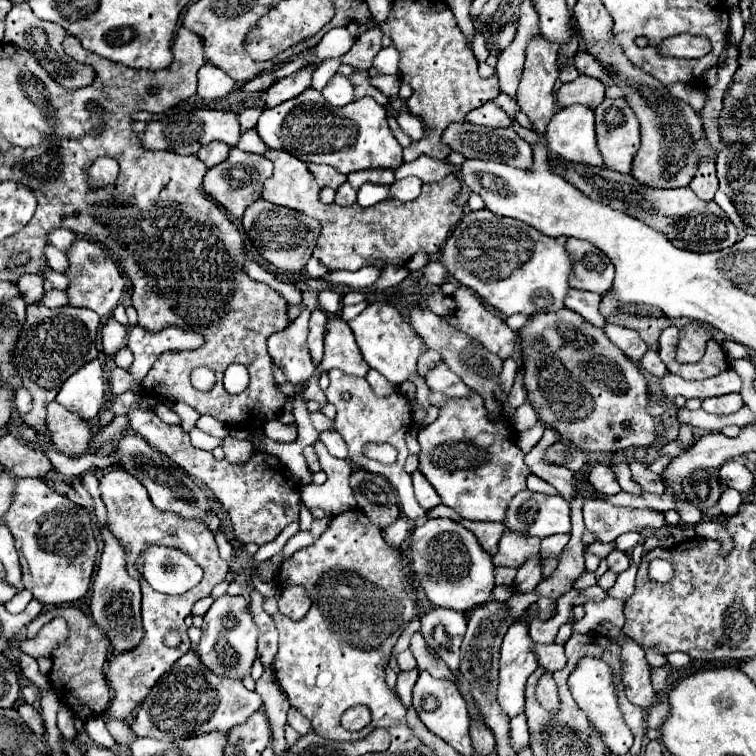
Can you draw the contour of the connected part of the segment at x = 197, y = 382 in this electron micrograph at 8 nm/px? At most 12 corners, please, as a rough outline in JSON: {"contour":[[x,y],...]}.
{"contour":[[200,366],[191,373],[197,390],[209,391],[216,383],[210,368]]}

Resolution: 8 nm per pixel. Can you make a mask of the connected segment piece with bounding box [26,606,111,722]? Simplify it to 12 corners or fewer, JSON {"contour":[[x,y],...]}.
{"contour":[[56,606],[26,626],[36,638],[46,616],[68,622],[48,674],[78,720],[108,710],[102,666],[110,642],[90,616]]}

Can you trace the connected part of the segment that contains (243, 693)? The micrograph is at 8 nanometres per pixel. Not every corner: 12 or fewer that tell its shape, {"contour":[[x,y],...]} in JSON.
{"contour":[[186,652],[142,700],[136,736],[228,732],[262,706]]}

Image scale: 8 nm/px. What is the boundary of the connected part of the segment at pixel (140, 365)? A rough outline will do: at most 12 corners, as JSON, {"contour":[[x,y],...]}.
{"contour":[[180,326],[128,332],[134,362],[132,392],[142,396],[142,380],[164,352],[196,350],[204,336]]}

